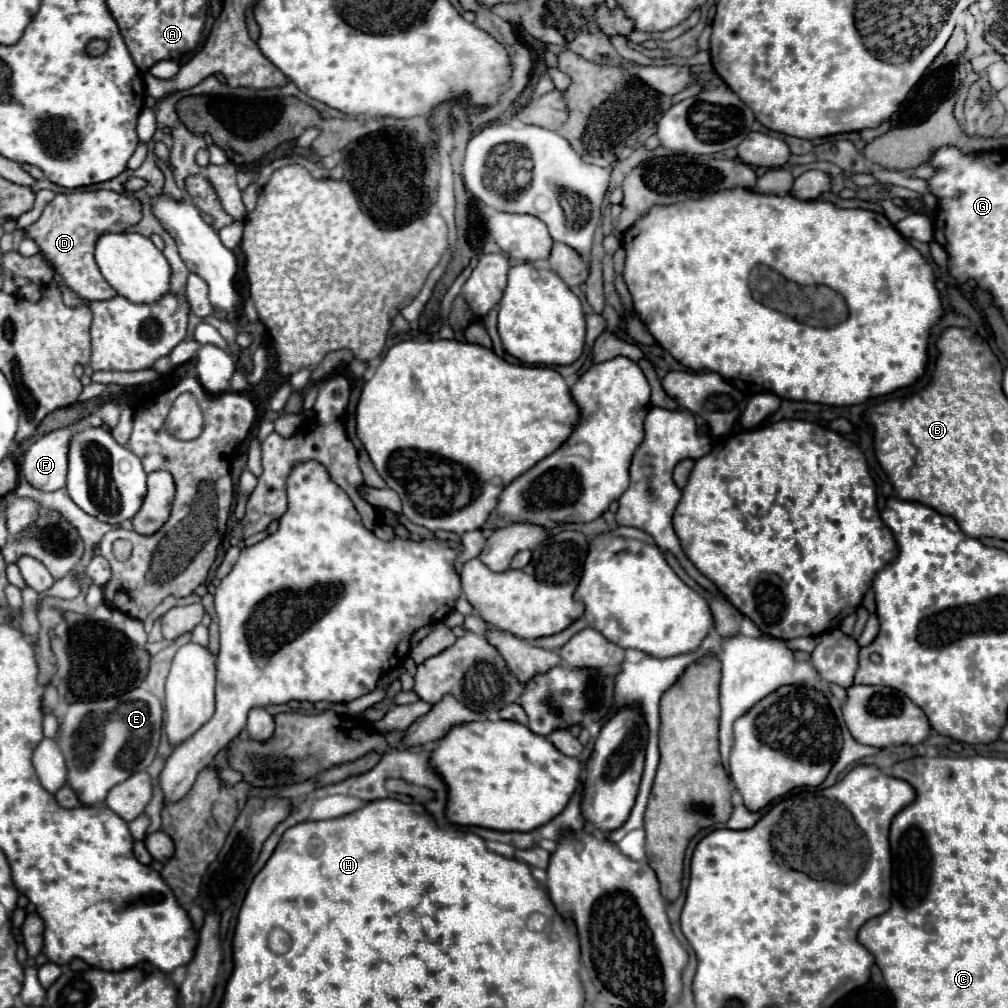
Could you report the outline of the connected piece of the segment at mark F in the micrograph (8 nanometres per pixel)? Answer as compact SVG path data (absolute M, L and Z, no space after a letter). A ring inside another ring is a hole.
M54 430L32 442L24 454L22 474L38 490L58 490L66 486L70 430Z

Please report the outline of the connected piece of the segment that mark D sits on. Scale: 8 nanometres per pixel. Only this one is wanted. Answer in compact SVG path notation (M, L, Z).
M84 190L70 194L56 194L56 198L44 208L38 222L34 222L26 236L34 238L40 252L64 278L66 286L72 288L84 300L110 300L116 290L104 280L94 262L94 242L104 232L124 232L142 218L140 202L126 198L112 190Z

